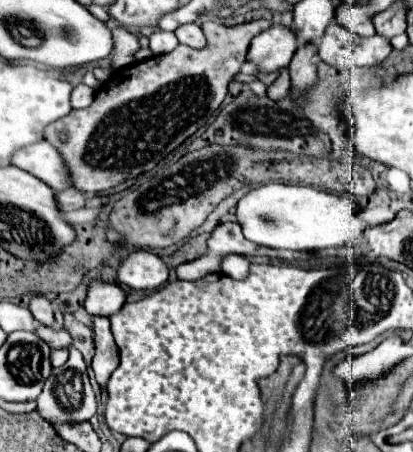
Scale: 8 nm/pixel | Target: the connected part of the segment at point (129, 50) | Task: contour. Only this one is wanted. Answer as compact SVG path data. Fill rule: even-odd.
M117 26L113 30L113 38L115 38L115 46L111 66L115 70L119 70L123 66L137 62L135 53L139 50L139 38L133 32L129 32L127 28L121 28L121 26Z

